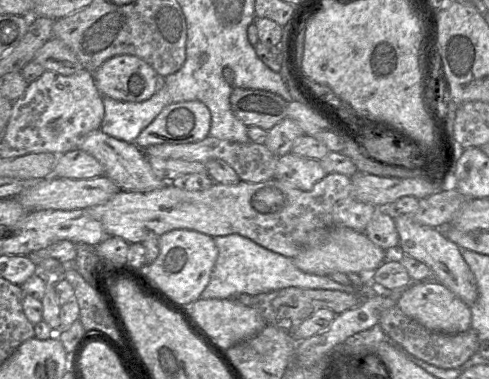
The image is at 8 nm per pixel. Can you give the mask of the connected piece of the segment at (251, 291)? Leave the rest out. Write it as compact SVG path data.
M230 234L213 238L218 248L218 257L210 281L201 294L202 299L224 299L235 294L255 296L288 287L338 290L347 293L353 293L355 289L358 289L340 284L332 280L330 276L303 272L296 267L293 258L273 252L242 235Z

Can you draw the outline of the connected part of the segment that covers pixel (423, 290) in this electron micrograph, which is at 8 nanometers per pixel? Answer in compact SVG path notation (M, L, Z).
M434 279L411 282L397 301L397 306L404 315L418 322L431 331L458 334L471 328L471 309L448 288Z

